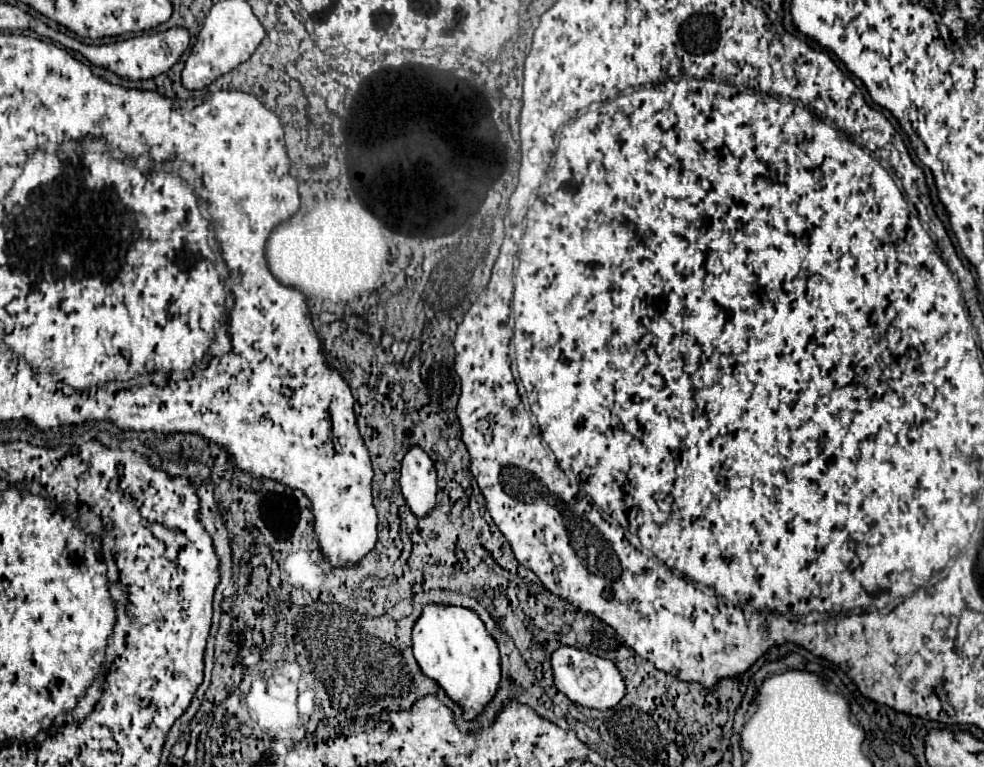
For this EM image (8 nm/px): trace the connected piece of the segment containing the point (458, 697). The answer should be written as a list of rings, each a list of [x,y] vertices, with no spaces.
[[[428,605],[424,607],[422,617],[416,621],[414,631],[412,631],[412,649],[414,649],[414,657],[422,669],[422,673],[430,679],[434,679],[444,693],[462,707],[462,717],[466,721],[474,721],[478,719],[486,705],[492,701],[492,697],[498,693],[500,689],[500,677],[502,677],[502,667],[500,667],[500,653],[498,653],[498,645],[492,639],[492,635],[486,631],[484,623],[480,621],[480,617],[464,607],[446,607],[446,605]]]

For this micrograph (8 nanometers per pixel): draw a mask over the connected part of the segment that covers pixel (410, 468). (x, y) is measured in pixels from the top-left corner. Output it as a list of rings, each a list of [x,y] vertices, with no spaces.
[[[412,447],[406,453],[400,471],[400,487],[406,505],[416,517],[424,519],[432,513],[438,493],[436,469],[432,459],[420,447]]]

